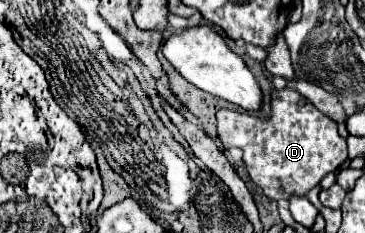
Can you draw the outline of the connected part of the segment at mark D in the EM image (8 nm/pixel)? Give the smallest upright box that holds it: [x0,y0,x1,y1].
[216,88,346,200]

